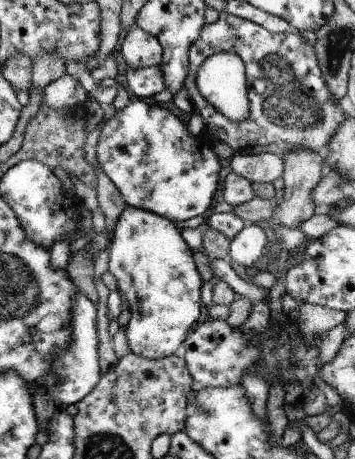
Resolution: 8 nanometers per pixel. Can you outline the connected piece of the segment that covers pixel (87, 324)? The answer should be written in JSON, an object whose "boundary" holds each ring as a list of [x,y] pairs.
{"boundary":[[[77,289],[70,323],[73,329],[73,340],[69,348],[62,352],[60,356],[56,356],[53,361],[52,373],[60,377],[62,381],[47,391],[51,395],[51,400],[54,400],[58,405],[67,407],[70,404],[77,404],[94,389],[100,379],[102,373],[99,368],[99,339],[97,336],[96,316],[97,307]]]}

